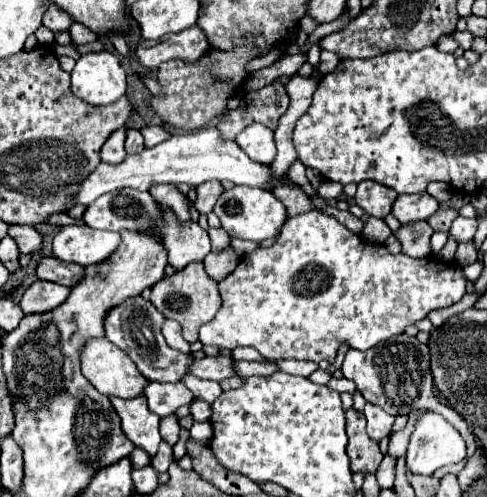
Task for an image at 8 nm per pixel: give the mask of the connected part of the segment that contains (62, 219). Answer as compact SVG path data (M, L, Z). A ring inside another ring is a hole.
M60 212L60 214L52 214L50 218L48 218L48 224L54 224L54 226L66 226L66 224L80 224L80 226L84 226L84 222L82 222L82 218L80 220L76 220L76 218L70 218L66 212Z

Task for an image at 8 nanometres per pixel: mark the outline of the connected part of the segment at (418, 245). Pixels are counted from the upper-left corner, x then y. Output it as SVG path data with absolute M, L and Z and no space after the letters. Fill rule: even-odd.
M410 222L410 226L400 226L394 236L402 246L402 254L412 258L424 258L430 254L430 236L432 228L428 222Z

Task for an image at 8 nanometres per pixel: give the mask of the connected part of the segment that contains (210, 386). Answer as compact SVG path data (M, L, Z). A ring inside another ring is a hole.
M186 374L186 378L182 380L190 390L192 394L198 398L198 400L206 400L208 404L212 404L220 394L222 394L222 388L218 382L210 382L210 380L200 380L192 374Z

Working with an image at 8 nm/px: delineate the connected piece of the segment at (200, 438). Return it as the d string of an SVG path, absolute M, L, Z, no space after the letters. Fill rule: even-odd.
M194 422L194 426L190 428L190 436L194 438L196 444L208 446L210 444L210 438L214 436L210 422Z

